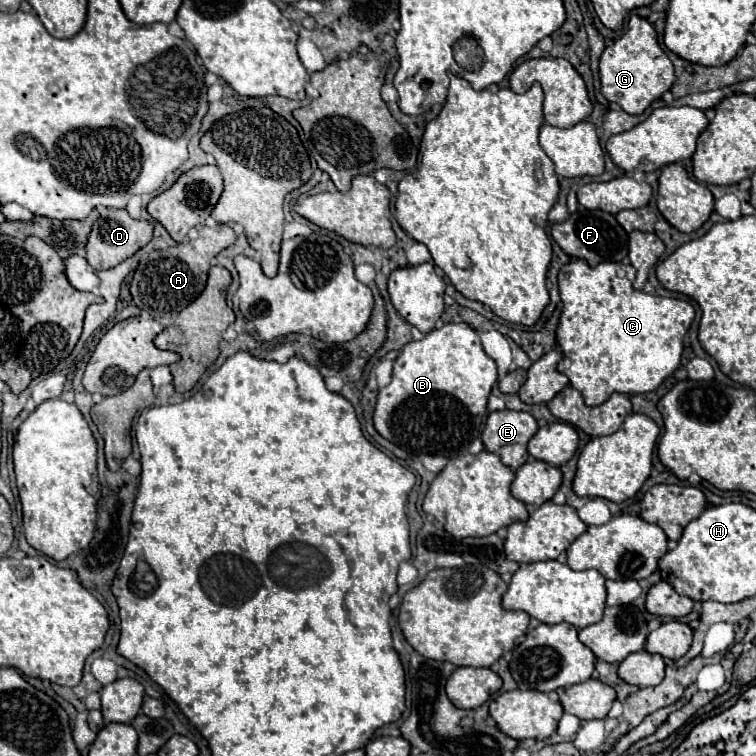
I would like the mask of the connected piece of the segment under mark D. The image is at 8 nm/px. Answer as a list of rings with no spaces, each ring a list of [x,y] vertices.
[[[110,209],[108,217],[106,219],[98,219],[92,227],[92,233],[90,233],[90,239],[86,243],[86,261],[96,269],[112,269],[116,267],[118,263],[122,263],[124,259],[132,257],[138,249],[142,249],[146,243],[150,243],[152,239],[152,233],[154,233],[154,227],[152,223],[148,221],[138,221],[138,219],[132,219],[128,215],[126,209]]]

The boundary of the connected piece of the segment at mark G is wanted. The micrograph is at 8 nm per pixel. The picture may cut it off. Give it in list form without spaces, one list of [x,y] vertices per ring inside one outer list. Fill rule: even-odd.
[[[632,15],[628,21],[628,31],[608,45],[600,57],[600,81],[602,95],[608,101],[618,103],[626,113],[640,115],[644,109],[656,101],[674,83],[674,67],[668,55],[660,49],[656,29],[644,17]]]

